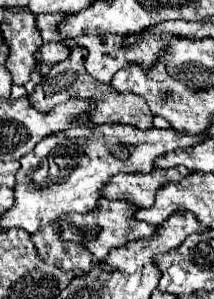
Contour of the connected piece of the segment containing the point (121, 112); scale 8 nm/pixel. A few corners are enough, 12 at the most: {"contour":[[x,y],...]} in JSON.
{"contour":[[84,46],[50,68],[30,94],[38,112],[70,98],[98,104],[94,124],[152,128],[140,96],[86,74]]}

